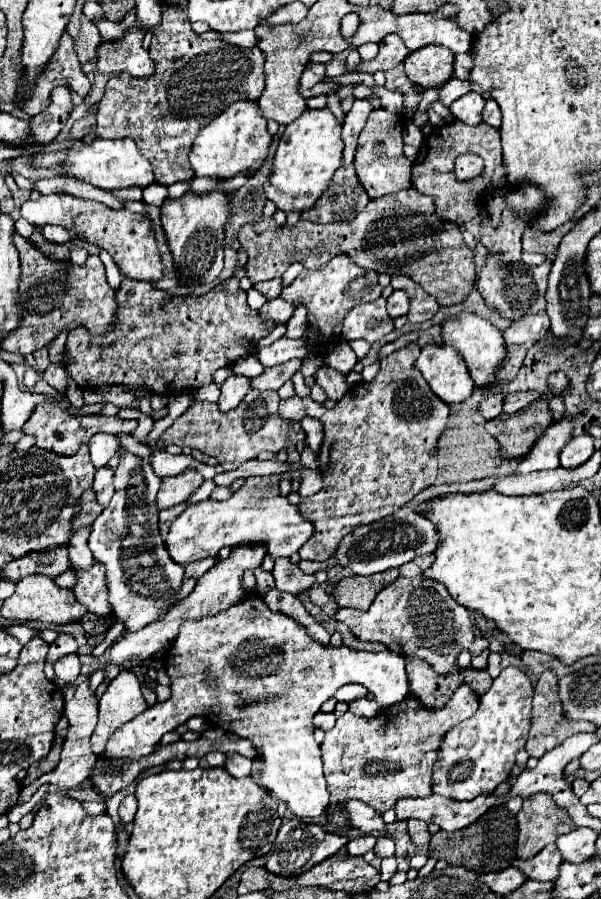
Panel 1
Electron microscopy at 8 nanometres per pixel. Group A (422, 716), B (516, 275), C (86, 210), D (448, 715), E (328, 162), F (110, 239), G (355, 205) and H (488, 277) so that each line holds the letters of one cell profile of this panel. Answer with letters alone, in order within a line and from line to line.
A D
B H
C F
E
G

